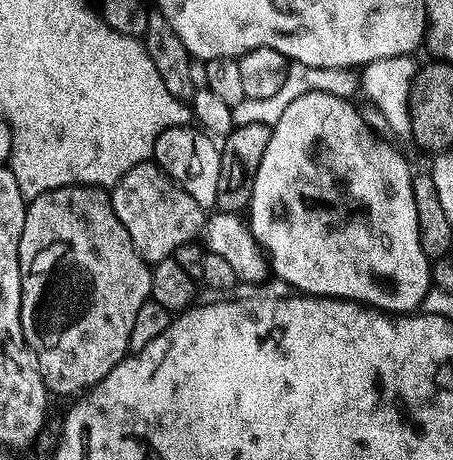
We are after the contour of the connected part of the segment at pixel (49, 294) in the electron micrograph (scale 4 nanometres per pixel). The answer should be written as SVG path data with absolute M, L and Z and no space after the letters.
M70 184L57 190L49 190L37 198L27 201L27 213L25 214L25 226L21 230L21 242L19 243L19 269L21 270L21 330L25 342L33 350L33 354L39 363L41 378L45 382L48 393L59 396L71 396L86 393L113 370L128 355L131 344L131 335L135 332L135 323L139 320L139 311L143 308L143 296L145 300L145 262L140 258L138 250L133 242L124 233L121 226L121 218L111 205L111 193L105 188L94 188L92 184Z

